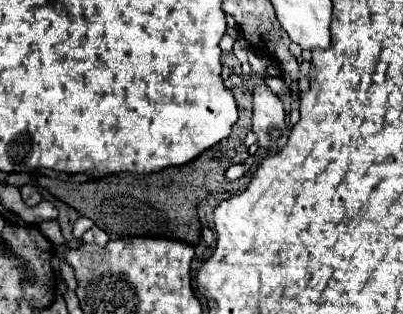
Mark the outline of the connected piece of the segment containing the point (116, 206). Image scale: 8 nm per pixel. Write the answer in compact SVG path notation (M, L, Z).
M243 111L241 121L235 123L233 133L223 139L219 145L211 147L195 161L183 167L169 167L153 175L109 175L97 181L87 183L65 183L49 177L37 175L35 179L41 185L47 185L47 191L57 197L59 201L67 203L83 217L93 219L103 231L109 233L109 239L129 239L129 237L163 237L163 239L177 239L189 245L197 245L201 239L201 223L197 219L197 205L209 195L217 191L235 191L235 183L227 181L225 171L233 163L245 163L249 153L245 147L245 135L251 129L251 113Z

